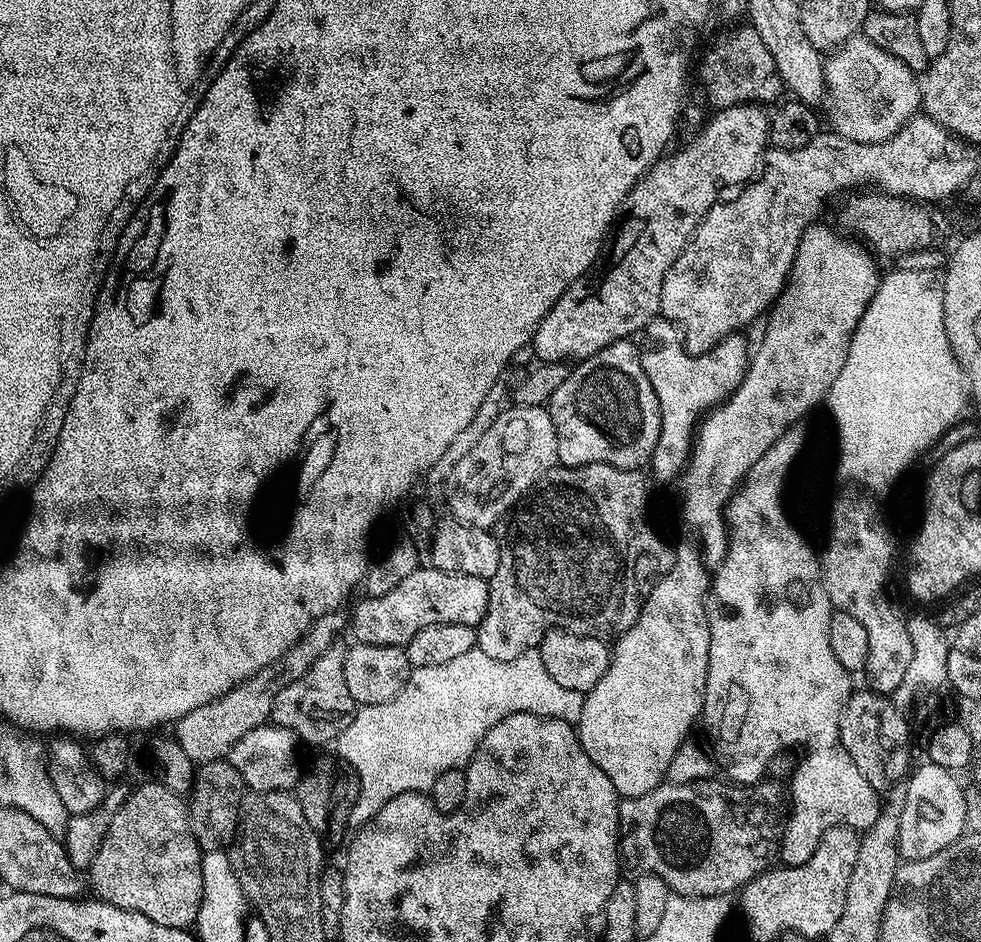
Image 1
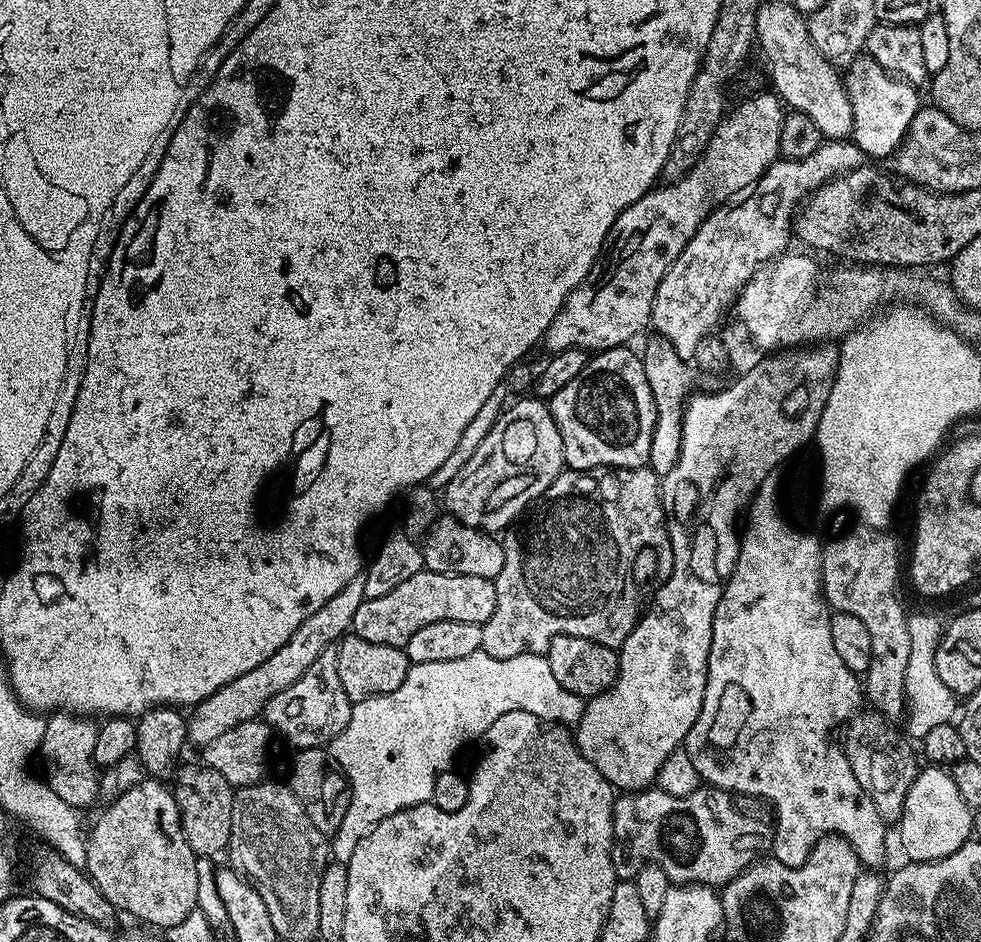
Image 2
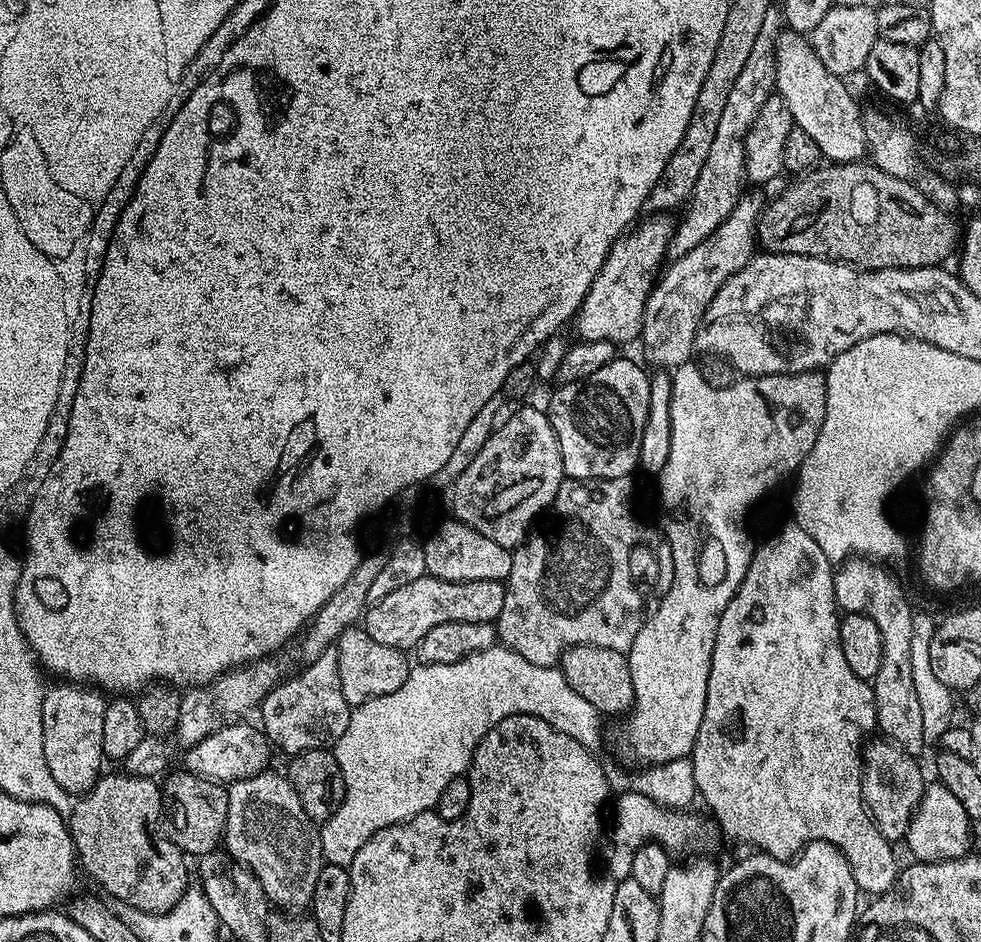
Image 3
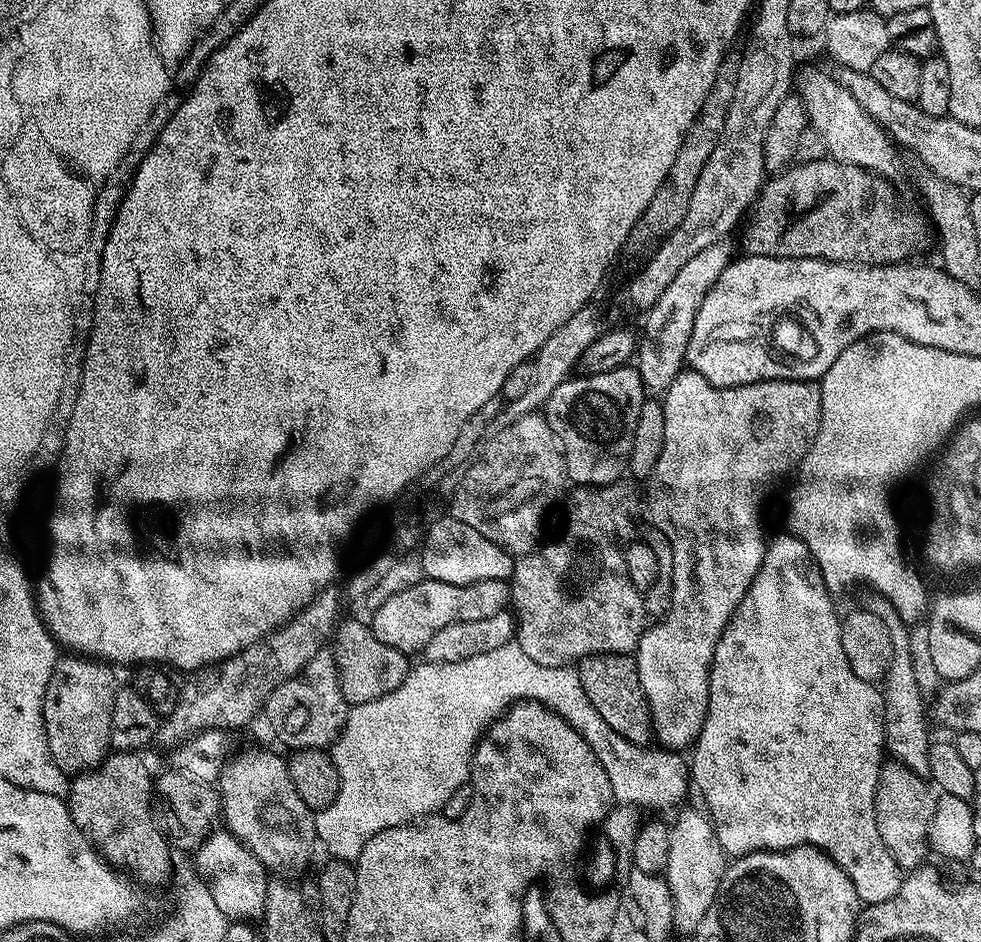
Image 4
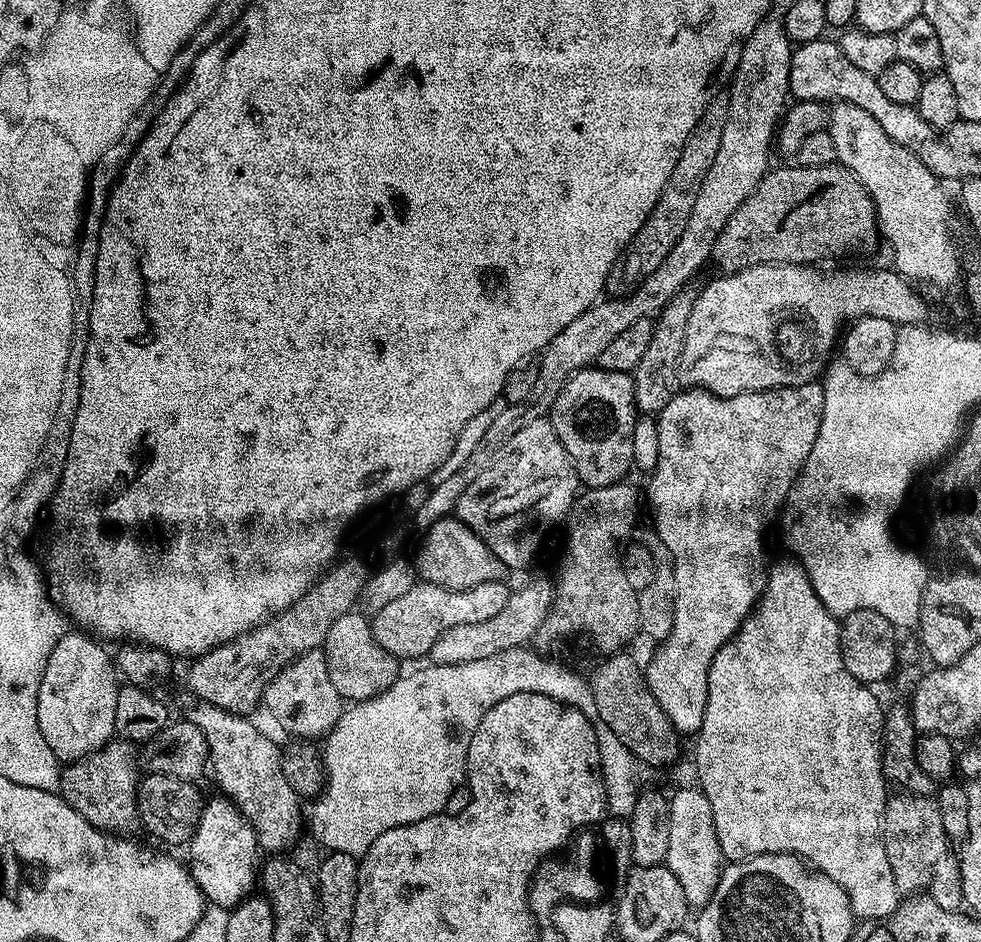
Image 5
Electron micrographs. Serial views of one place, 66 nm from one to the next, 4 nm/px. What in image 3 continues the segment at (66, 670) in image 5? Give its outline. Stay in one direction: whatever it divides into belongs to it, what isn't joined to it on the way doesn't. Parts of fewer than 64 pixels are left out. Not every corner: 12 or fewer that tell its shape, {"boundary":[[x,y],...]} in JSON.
{"boundary":[[84,682],[44,694],[46,766],[70,794],[106,764],[108,700]]}

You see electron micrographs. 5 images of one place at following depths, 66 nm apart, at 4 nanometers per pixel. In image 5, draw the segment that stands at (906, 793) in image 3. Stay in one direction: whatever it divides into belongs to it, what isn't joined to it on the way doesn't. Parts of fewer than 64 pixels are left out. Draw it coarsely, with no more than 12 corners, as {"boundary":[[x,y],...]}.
{"boundary":[[889,795],[896,891],[923,893],[950,847],[932,796]]}

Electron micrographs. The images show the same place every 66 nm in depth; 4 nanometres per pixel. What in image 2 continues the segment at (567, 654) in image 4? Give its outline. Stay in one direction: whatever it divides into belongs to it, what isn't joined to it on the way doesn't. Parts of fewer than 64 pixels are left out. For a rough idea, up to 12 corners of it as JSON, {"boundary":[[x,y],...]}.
{"boundary":[[560,472],[503,541],[494,658],[619,649],[661,477]]}

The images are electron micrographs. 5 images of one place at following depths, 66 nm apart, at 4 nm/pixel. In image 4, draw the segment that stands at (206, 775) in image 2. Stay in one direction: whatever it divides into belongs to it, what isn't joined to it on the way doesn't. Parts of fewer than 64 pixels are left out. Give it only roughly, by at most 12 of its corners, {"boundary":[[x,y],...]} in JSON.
{"boundary":[[181,772],[154,780],[172,848],[199,848],[221,819],[219,791]]}

